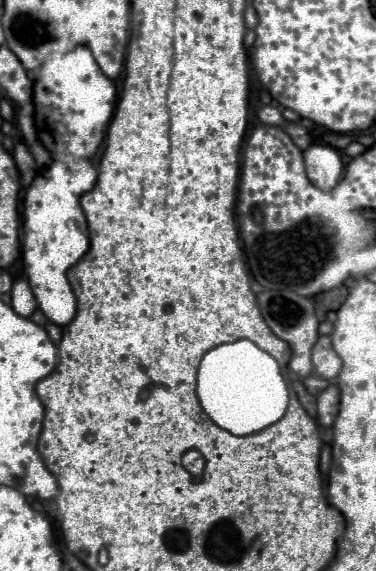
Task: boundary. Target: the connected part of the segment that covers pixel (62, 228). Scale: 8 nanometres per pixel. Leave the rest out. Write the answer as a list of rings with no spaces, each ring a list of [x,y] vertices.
[[[82,159],[74,167],[54,161],[48,169],[36,175],[24,197],[24,273],[32,285],[40,311],[60,327],[68,325],[76,315],[76,297],[66,271],[90,249],[90,231],[80,207],[80,195],[94,187],[96,177],[98,173],[90,161]]]

